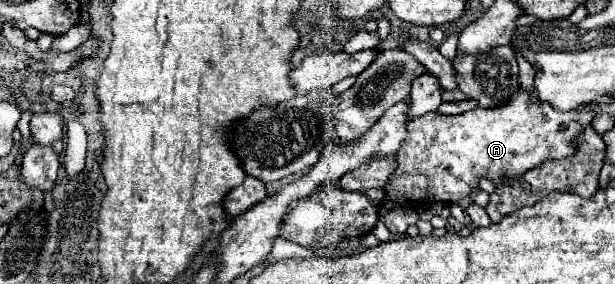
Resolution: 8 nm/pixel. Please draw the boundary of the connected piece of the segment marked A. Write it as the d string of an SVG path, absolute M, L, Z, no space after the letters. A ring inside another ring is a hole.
M522 89L502 109L478 107L462 115L430 111L406 121L410 135L396 153L398 167L384 185L384 191L390 197L410 203L458 203L478 189L484 177L496 185L504 181L512 185L528 169L548 159L562 159L576 153L578 135L590 125L594 115L594 111L558 113Z

